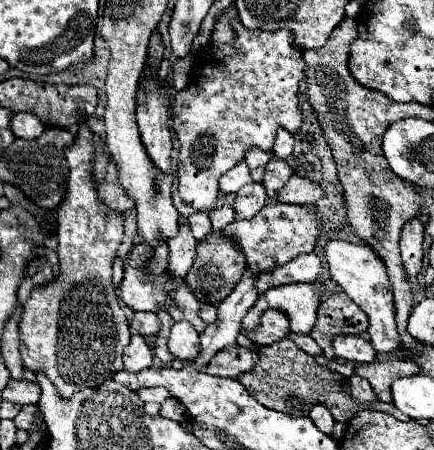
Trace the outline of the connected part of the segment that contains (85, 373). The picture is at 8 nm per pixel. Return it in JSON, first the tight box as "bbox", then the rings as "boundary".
{"bbox":[19,121,131,399],"boundary":[[[81,121],[79,135],[65,151],[69,163],[69,187],[59,205],[59,261],[61,277],[45,287],[35,287],[23,305],[19,321],[23,365],[33,373],[43,373],[57,387],[61,399],[87,387],[99,387],[123,369],[123,349],[131,339],[129,321],[117,303],[111,285],[111,267],[123,241],[123,217],[109,211],[97,197],[91,181],[93,141],[91,131]]]}

